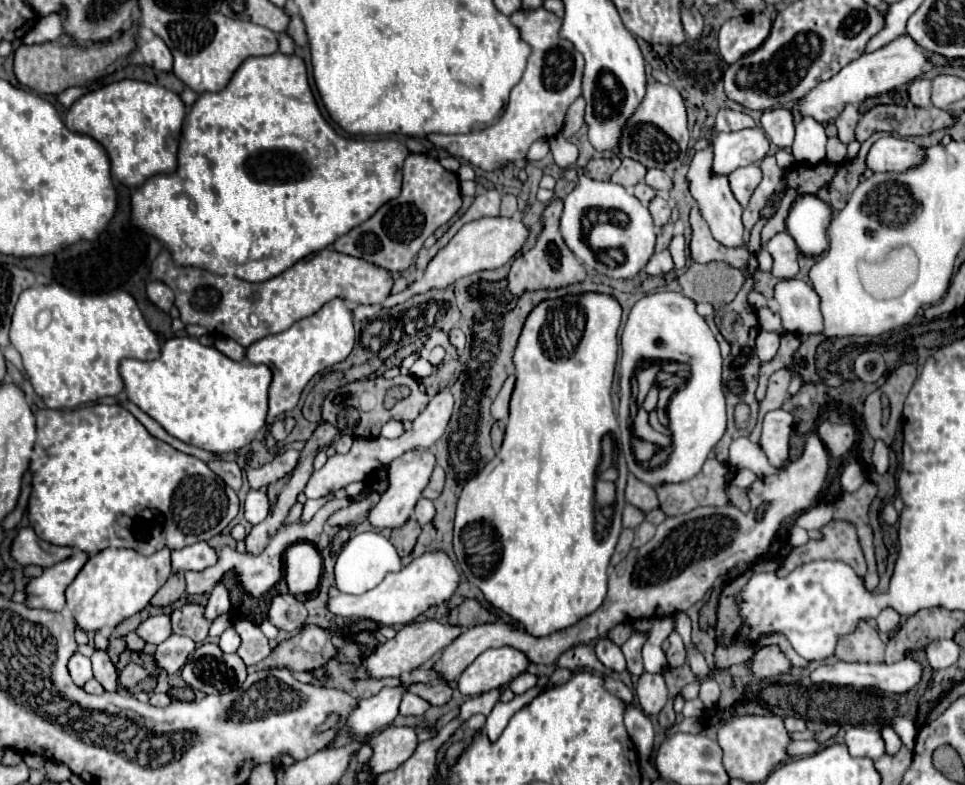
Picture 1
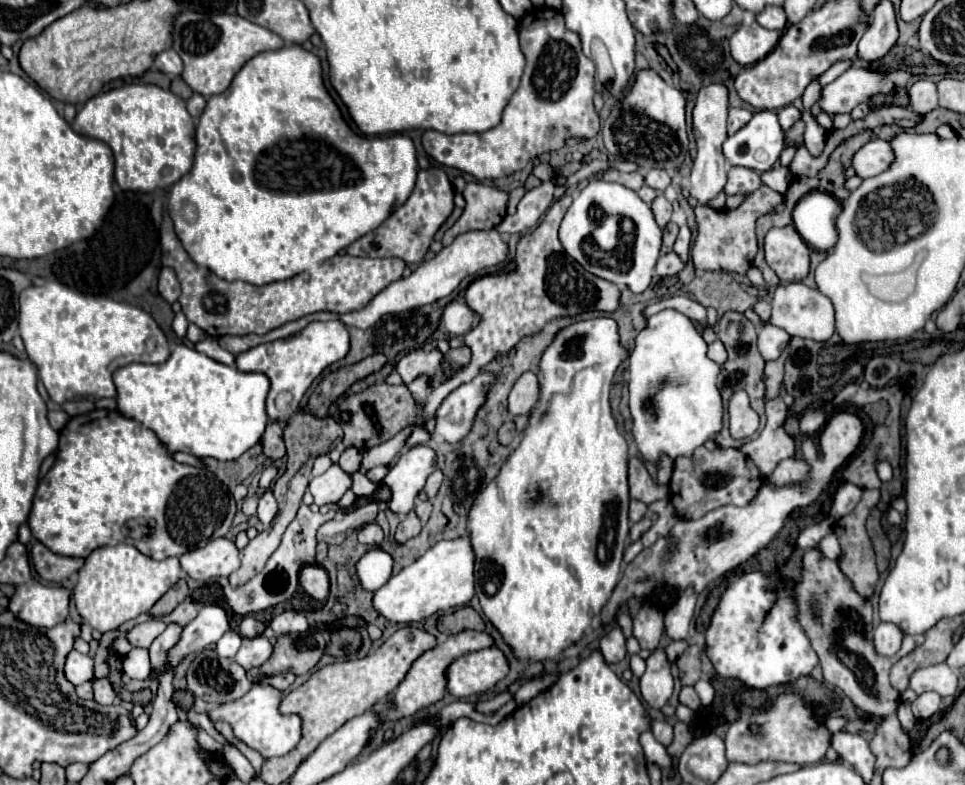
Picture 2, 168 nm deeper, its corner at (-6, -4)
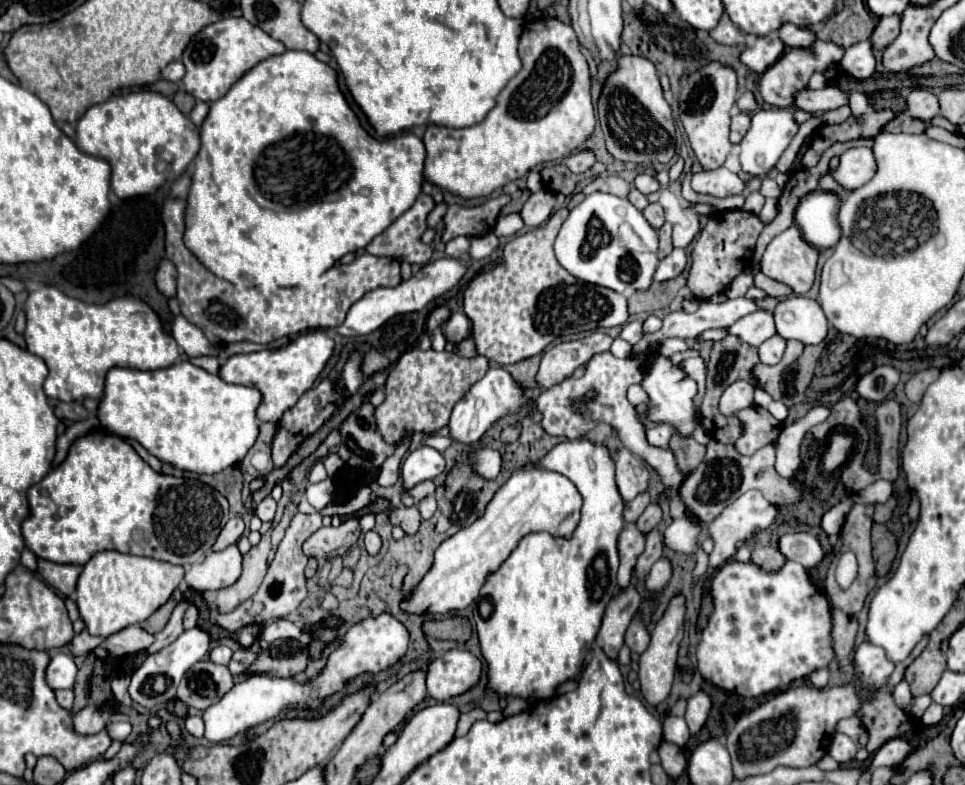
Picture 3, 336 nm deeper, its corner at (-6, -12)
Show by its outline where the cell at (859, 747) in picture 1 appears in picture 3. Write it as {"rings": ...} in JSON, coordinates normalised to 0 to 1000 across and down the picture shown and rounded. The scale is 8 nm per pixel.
{"rings":[[[865,934],[863,936],[863,944],[859,949],[859,962],[869,969],[869,972],[880,972],[886,967],[888,962],[888,949],[884,941],[880,941],[878,936],[874,934]]]}

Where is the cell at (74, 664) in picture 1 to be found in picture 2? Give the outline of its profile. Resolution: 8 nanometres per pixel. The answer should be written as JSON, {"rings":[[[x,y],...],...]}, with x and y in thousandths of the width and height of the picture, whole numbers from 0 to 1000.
{"rings":[[[72,829],[67,839],[67,862],[76,873],[84,873],[88,868],[96,865],[96,839],[92,834],[86,834],[82,829]]]}

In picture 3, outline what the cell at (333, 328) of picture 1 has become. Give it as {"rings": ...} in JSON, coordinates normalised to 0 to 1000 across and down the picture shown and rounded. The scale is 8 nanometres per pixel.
{"rings":[[[333,419],[318,422],[310,427],[306,434],[297,437],[291,445],[279,447],[266,447],[258,452],[241,452],[235,457],[235,462],[229,468],[227,478],[235,488],[248,488],[248,490],[262,490],[270,498],[273,511],[266,521],[266,531],[270,539],[281,538],[287,540],[297,521],[302,521],[310,506],[320,498],[331,480],[331,475],[337,470],[339,460],[343,457],[347,445],[347,434]]]}

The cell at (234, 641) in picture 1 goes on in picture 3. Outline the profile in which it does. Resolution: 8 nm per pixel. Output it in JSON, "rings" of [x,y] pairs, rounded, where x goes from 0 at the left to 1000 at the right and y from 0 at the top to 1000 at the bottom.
{"rings":[[[225,822],[225,824],[219,827],[219,832],[217,832],[219,842],[221,842],[221,845],[227,845],[227,847],[235,847],[235,845],[239,842],[239,834],[241,834],[241,829],[239,829],[237,824],[233,824],[233,822]]]}

